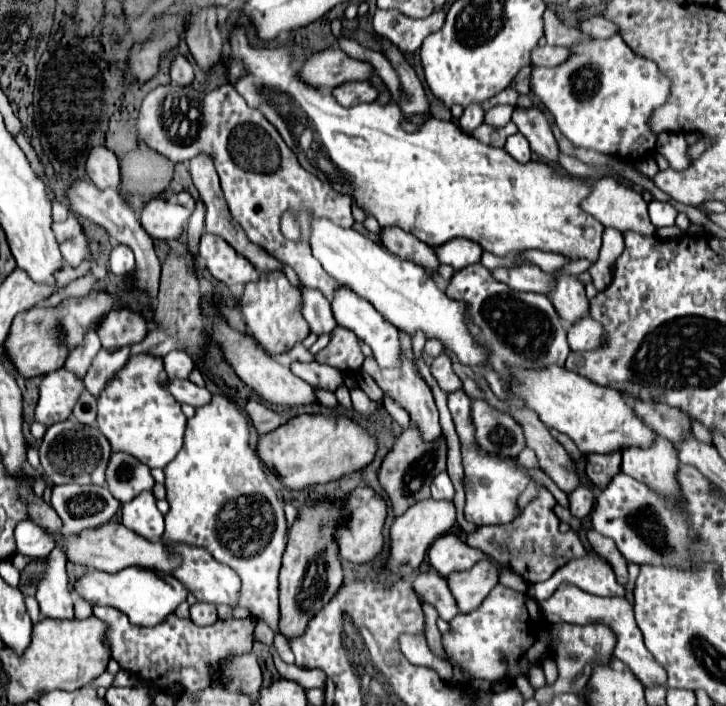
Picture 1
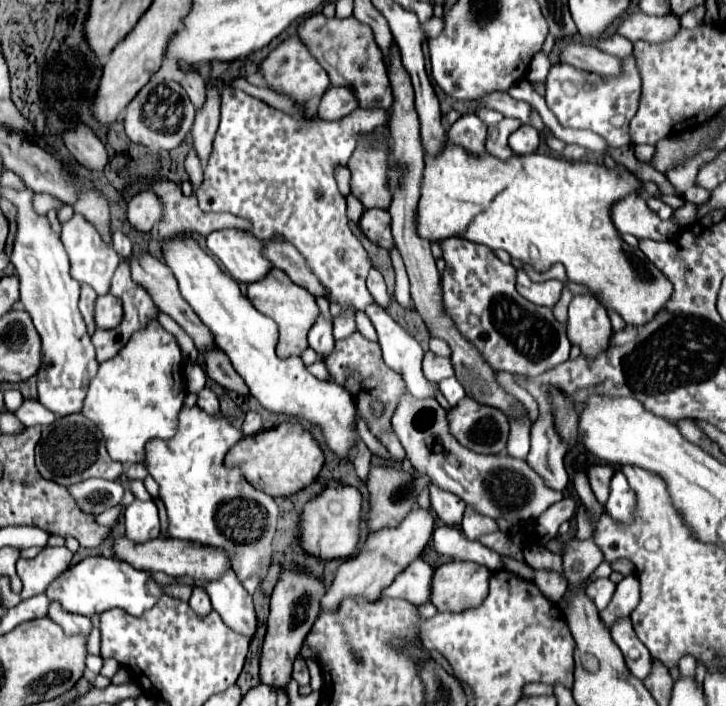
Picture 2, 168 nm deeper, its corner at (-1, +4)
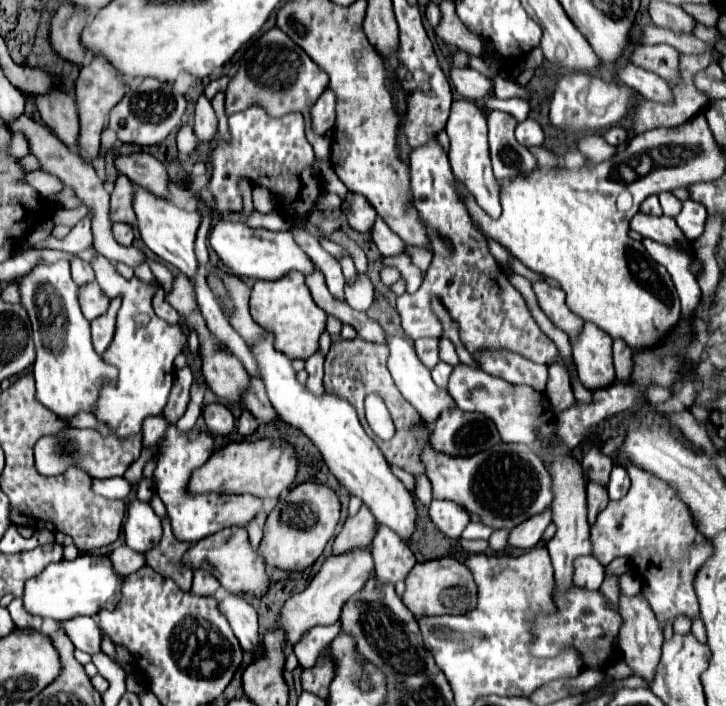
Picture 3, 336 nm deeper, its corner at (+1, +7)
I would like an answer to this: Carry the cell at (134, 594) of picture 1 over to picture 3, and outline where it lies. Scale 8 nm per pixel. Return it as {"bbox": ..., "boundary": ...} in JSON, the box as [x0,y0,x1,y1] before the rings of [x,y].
{"bbox":[24,555,122,623],"boundary":[[[84,555],[74,561],[62,559],[60,563],[50,563],[24,583],[24,609],[30,615],[50,617],[56,623],[64,623],[74,619],[76,615],[96,615],[100,609],[114,609],[120,601],[122,577],[118,577],[106,557],[100,555]]]}

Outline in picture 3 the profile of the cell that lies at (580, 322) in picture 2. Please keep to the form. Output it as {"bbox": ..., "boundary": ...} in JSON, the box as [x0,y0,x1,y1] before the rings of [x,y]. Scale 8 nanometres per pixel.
{"bbox":[572,323,616,391],"boundary":[[[592,323],[584,325],[584,331],[572,345],[572,357],[578,377],[586,389],[598,391],[616,379],[612,365],[612,337],[606,335],[600,327]]]}

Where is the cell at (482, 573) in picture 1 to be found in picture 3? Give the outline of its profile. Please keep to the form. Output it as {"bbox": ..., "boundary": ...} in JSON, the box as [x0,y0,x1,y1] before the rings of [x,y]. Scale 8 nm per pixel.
{"bbox":[402,557,476,615],"boundary":[[[444,557],[426,563],[416,563],[404,581],[406,589],[402,593],[404,605],[416,615],[442,615],[442,613],[466,613],[476,607],[476,585],[472,583],[470,571],[456,559]]]}

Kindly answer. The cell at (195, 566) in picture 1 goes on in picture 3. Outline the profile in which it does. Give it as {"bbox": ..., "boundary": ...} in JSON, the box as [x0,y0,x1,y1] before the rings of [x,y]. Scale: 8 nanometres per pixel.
{"bbox":[220,595,264,659],"boundary":[[[224,595],[224,599],[220,601],[220,609],[226,615],[242,649],[254,659],[260,659],[264,655],[264,649],[258,637],[256,609],[242,595]]]}

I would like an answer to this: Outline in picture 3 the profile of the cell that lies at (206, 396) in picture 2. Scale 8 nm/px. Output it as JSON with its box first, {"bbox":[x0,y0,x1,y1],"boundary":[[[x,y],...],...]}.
{"bbox":[202,403,236,437],"boundary":[[[212,403],[212,405],[206,405],[204,413],[202,413],[204,421],[206,421],[206,427],[208,431],[218,437],[218,435],[230,435],[234,429],[236,429],[236,421],[234,421],[234,415],[230,413],[230,409],[226,405],[220,405],[220,403]]]}

